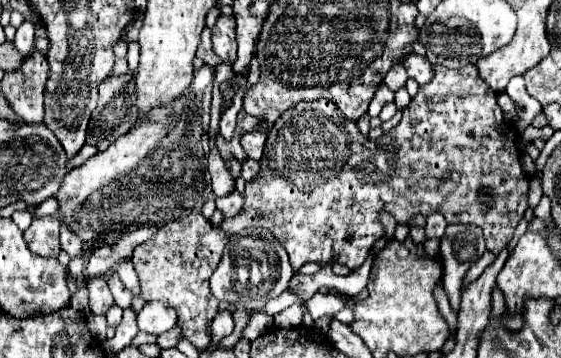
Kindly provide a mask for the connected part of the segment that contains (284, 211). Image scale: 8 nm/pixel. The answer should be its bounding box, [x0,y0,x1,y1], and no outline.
[220,65,530,271]

